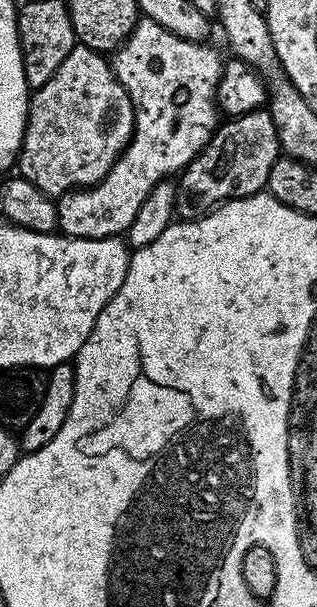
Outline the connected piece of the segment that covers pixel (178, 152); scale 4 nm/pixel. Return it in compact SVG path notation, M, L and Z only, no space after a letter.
M144 18L124 45L111 53L112 72L132 99L136 129L106 178L88 188L73 188L56 200L56 226L63 235L76 240L101 240L127 233L142 202L146 202L146 194L158 182L183 172L208 145L218 127L216 87L222 67L222 56L210 45L182 38Z

